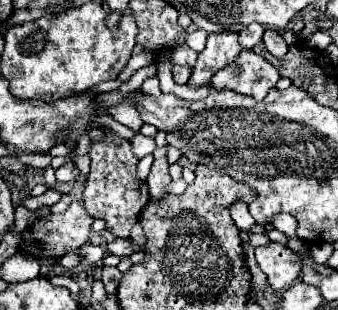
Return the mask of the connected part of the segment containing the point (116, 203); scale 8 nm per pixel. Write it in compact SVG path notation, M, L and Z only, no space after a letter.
M103 129L103 133L105 137L101 141L93 141L89 149L91 151L91 173L85 183L83 201L91 217L103 219L107 229L115 237L127 239L131 227L137 223L139 211L149 203L149 189L147 189L147 183L137 177L139 159L135 157L131 149L131 141L117 137L111 129Z

